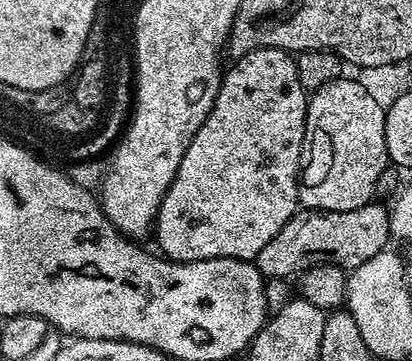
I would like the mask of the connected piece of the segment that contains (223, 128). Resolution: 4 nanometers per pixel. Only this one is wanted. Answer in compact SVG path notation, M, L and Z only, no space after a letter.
M263 48L253 50L249 54L236 59L233 67L224 71L219 96L199 132L189 142L187 152L183 152L183 160L179 164L179 172L175 172L175 180L171 188L163 196L161 207L157 213L155 223L155 238L157 234L156 249L171 262L194 262L195 260L211 260L212 258L244 258L246 260L256 259L259 252L263 252L270 240L275 237L275 232L291 220L291 216L299 209L297 197L297 183L301 172L301 149L305 143L305 107L307 105L307 91L301 86L299 72L294 55L287 50L276 50L275 48Z

